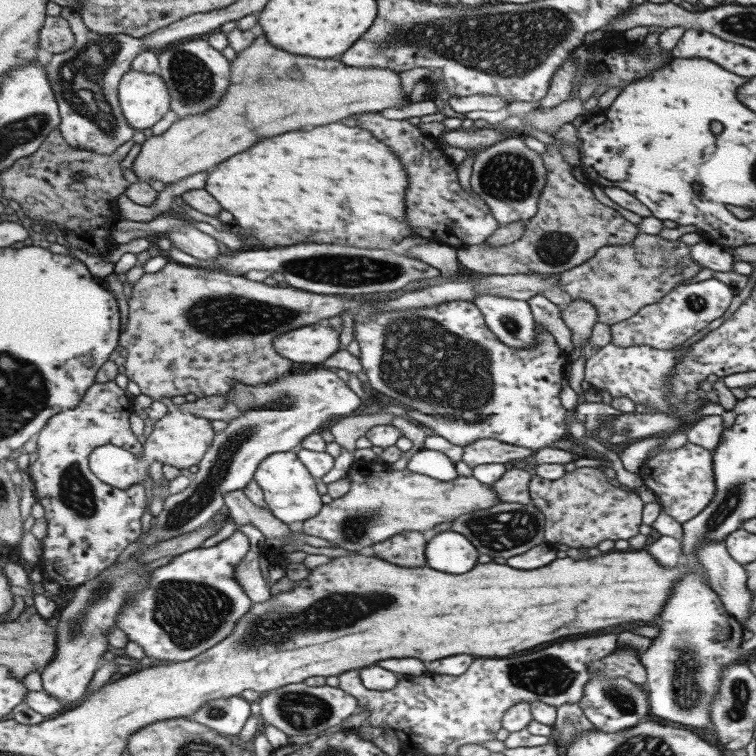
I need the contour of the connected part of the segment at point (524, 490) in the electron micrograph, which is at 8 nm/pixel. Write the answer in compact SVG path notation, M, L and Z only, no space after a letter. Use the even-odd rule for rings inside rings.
M521 464L512 466L492 485L497 500L500 503L529 504L531 497L528 484L532 477L528 471L522 468Z

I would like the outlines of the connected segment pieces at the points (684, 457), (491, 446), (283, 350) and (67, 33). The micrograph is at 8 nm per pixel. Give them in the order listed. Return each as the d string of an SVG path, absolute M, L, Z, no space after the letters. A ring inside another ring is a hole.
M688 441L680 448L664 450L646 459L639 475L643 485L654 492L664 512L684 524L708 507L717 494L712 456L706 448Z
M483 439L463 447L462 460L470 468L480 464L506 464L511 461L520 461L535 453L528 447L508 445L498 440Z
M326 322L302 325L274 339L279 356L302 364L320 364L340 350L340 330Z
M47 16L44 27L39 32L40 47L53 54L58 54L70 50L74 42L76 42L74 34L62 16Z

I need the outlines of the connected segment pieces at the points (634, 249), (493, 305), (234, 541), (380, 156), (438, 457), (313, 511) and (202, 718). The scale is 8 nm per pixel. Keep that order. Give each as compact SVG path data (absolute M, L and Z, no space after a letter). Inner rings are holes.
M639 232L630 243L599 248L586 262L561 272L558 284L573 300L586 300L594 304L598 312L597 322L613 325L658 302L700 270L702 265L692 259L690 246L684 242Z
M478 294L474 303L482 311L486 326L510 348L536 346L536 321L526 300Z
M239 528L214 546L200 546L174 556L169 563L153 570L148 586L132 596L122 608L116 625L126 633L129 641L142 646L146 660L170 660L172 663L192 660L233 634L236 622L250 612L253 602L234 577L236 566L241 564L249 550L250 537Z
M326 124L320 128L312 128L308 132L286 132L282 136L274 136L274 138L266 138L258 144L254 144L250 150L232 156L220 164L210 172L204 188L212 195L218 203L222 205L224 210L229 210L234 216L233 224L242 226L242 228L254 228L256 237L264 248L284 248L284 246L292 246L292 244L302 244L302 242L316 242L316 244L344 244L344 246L356 246L356 248L390 248L394 244L398 244L404 238L418 238L420 234L416 234L408 220L406 220L406 188L408 188L408 176L404 172L404 166L400 158L380 140L376 140L368 130L364 128L348 128L346 124Z
M422 449L416 452L406 466L410 472L430 476L442 482L454 480L457 477L455 463L438 450Z
M296 450L277 452L266 456L252 477L262 488L263 500L268 511L278 520L298 526L308 518L314 518L324 504L316 489L316 480L298 458Z
M230 696L206 702L198 708L193 718L218 734L230 737L242 734L241 730L250 715L250 702L241 696Z

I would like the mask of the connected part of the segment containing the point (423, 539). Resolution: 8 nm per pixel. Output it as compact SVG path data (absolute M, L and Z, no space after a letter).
M404 531L372 545L376 557L398 566L424 566L429 536L420 531Z

